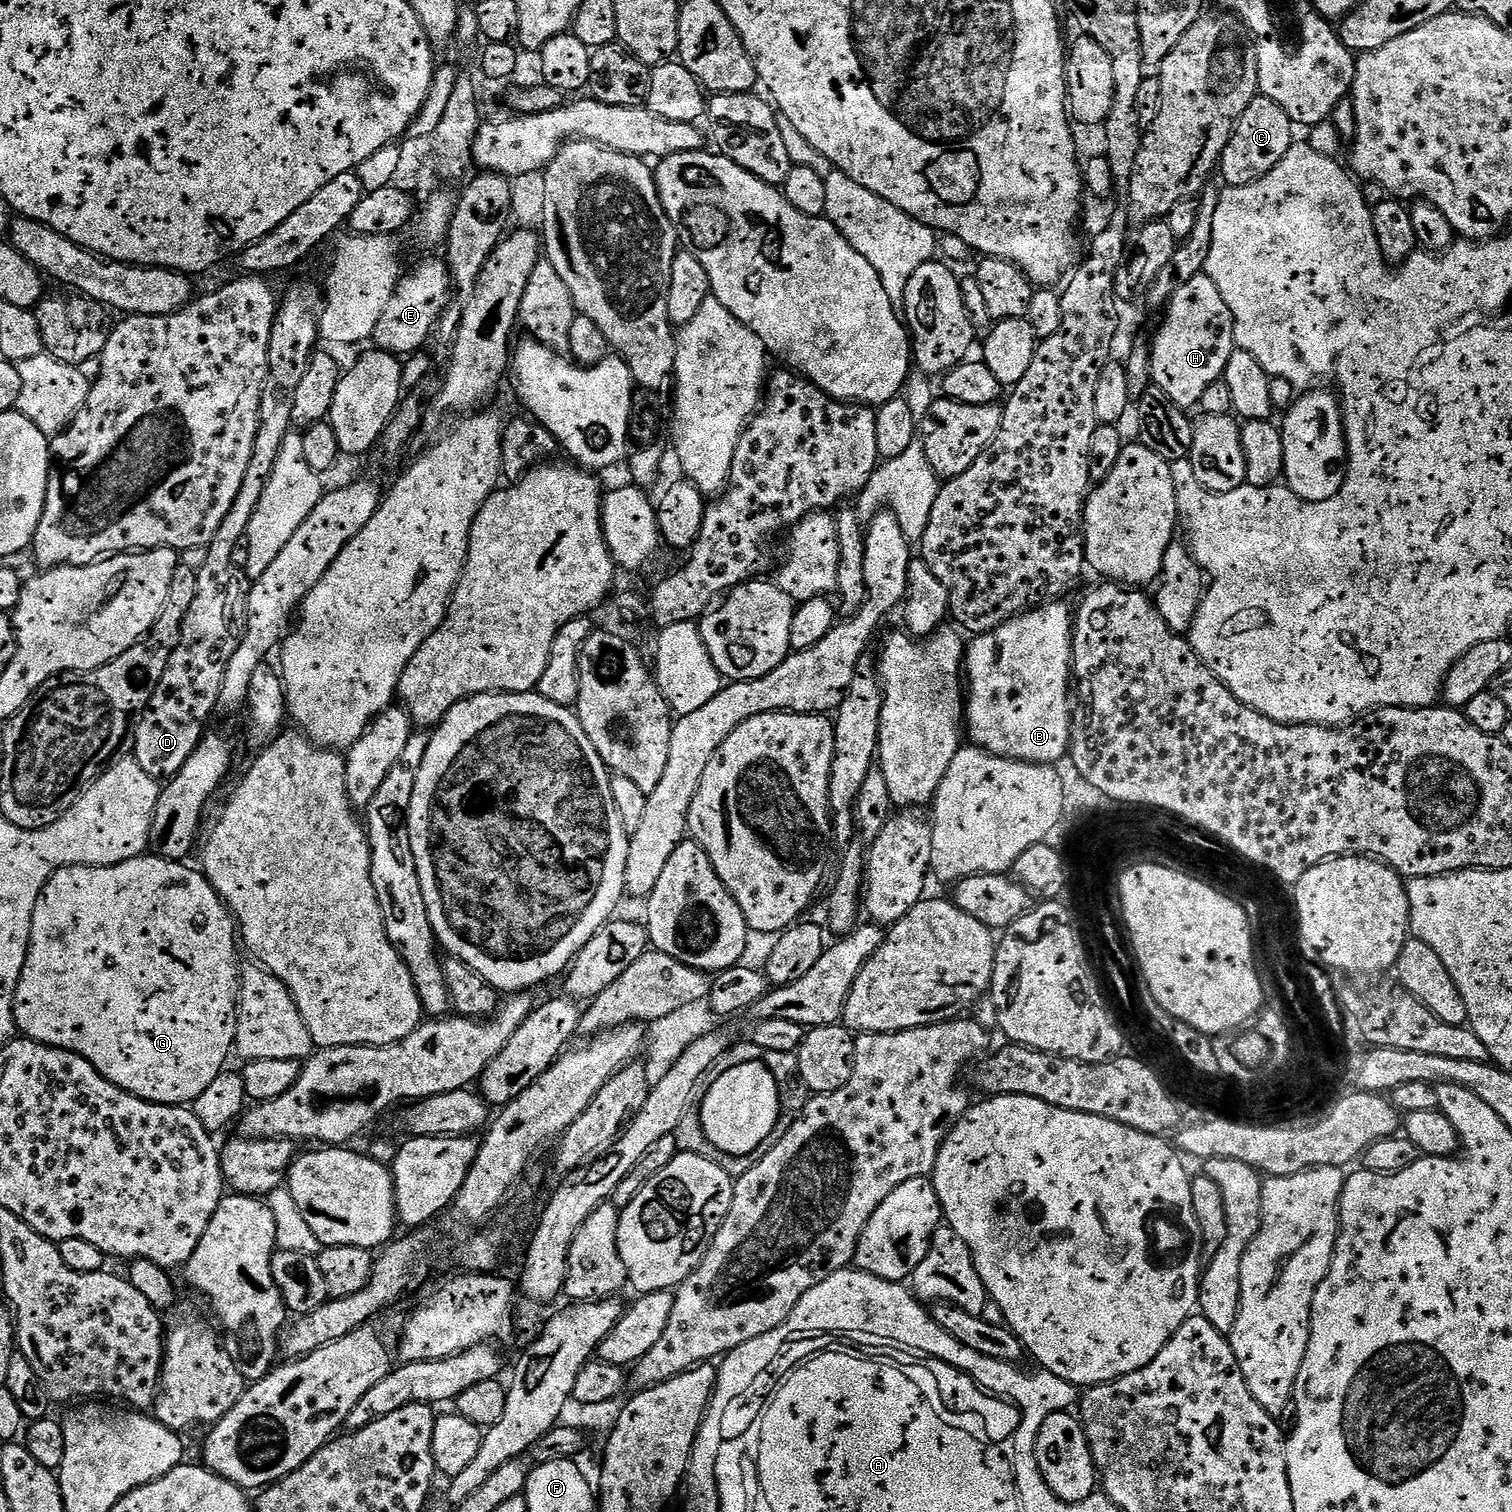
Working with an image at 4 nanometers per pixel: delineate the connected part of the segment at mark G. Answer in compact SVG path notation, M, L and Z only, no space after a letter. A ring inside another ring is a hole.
M133 854L121 864L111 864L105 868L90 866L66 866L58 870L46 882L38 902L34 906L32 937L28 943L28 953L14 998L14 1018L17 1029L27 1039L52 1048L61 1048L78 1054L98 1070L111 1084L155 1104L191 1105L225 1071L228 1055L233 1055L236 1042L236 1027L240 1021L240 978L242 963L236 953L238 948L238 925L228 911L214 886L199 867L187 868L187 863L167 860L155 854L140 856Z

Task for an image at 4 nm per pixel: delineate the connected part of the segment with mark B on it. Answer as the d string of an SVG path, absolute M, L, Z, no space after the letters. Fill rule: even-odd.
M1049 602L1020 613L1013 620L1007 620L1002 626L998 626L995 632L982 632L975 637L976 640L966 648L966 736L977 748L1001 756L1004 760L1021 760L1027 764L1055 765L1055 760L1060 760L1069 755L1072 734L1074 731L1074 704L1068 701L1068 692L1073 691L1074 677L1072 674L1072 621L1073 609L1067 608L1064 602Z

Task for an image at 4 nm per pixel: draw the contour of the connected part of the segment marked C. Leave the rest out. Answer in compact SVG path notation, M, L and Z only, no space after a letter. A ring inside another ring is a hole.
M1257 94L1236 119L1236 129L1232 131L1232 137L1226 142L1226 150L1220 156L1218 172L1224 175L1223 183L1227 187L1237 188L1266 178L1266 174L1270 174L1270 170L1274 170L1274 166L1286 158L1286 150L1290 150L1294 142L1292 131L1294 125L1286 110L1282 110L1278 102Z

